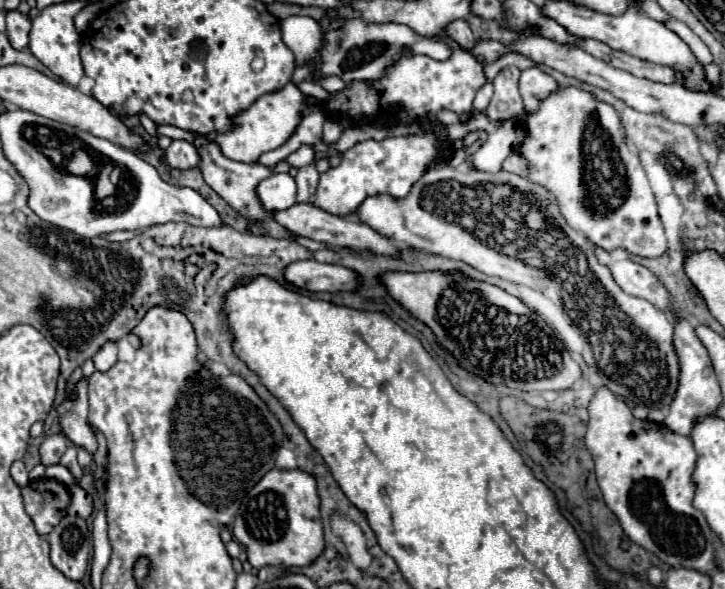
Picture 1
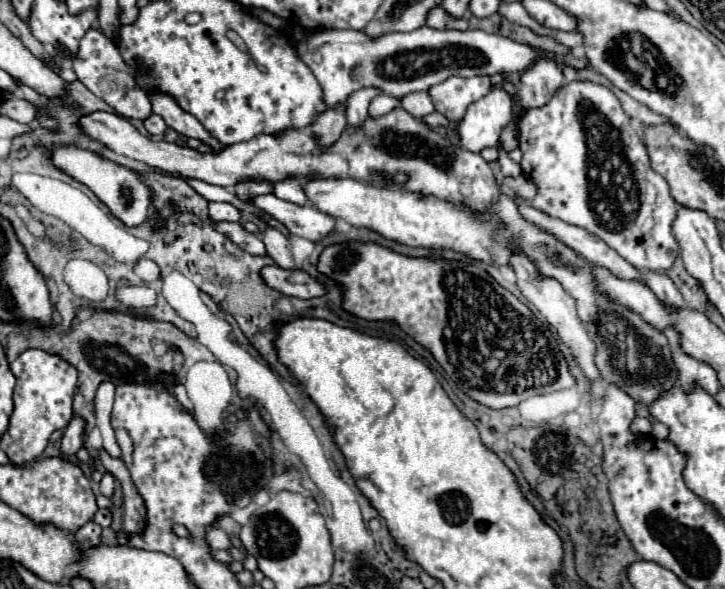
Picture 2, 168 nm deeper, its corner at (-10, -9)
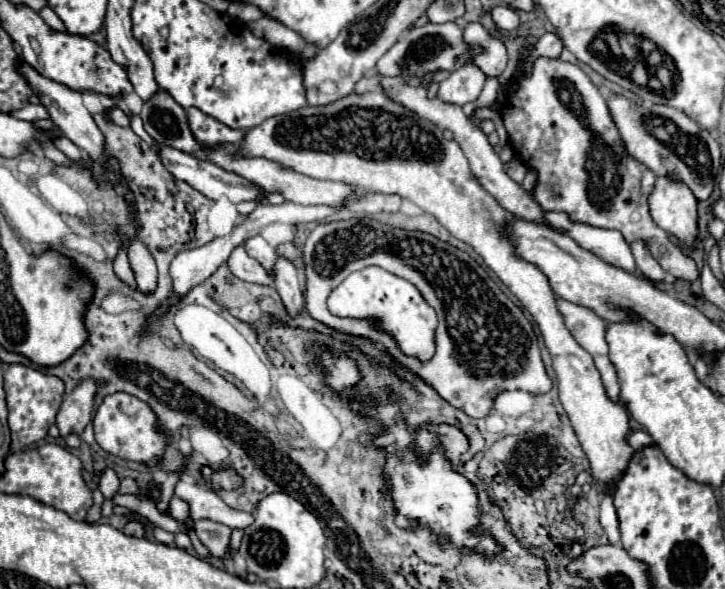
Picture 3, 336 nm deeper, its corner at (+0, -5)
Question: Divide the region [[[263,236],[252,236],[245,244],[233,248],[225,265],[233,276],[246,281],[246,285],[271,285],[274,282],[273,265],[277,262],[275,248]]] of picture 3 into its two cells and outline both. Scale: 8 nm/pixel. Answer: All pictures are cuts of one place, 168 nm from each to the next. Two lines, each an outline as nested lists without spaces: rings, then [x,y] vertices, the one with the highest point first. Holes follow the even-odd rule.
[[[256,235],[248,238],[246,246],[247,254],[251,258],[256,259],[268,271],[268,274],[274,277],[273,265],[276,265],[277,262],[277,253],[275,248],[272,248],[262,237]]]
[[[244,243],[233,248],[225,265],[233,276],[246,281],[246,285],[251,285],[251,282],[254,282],[254,286],[271,285],[274,282],[274,277],[268,274],[268,271],[256,259],[247,254]]]

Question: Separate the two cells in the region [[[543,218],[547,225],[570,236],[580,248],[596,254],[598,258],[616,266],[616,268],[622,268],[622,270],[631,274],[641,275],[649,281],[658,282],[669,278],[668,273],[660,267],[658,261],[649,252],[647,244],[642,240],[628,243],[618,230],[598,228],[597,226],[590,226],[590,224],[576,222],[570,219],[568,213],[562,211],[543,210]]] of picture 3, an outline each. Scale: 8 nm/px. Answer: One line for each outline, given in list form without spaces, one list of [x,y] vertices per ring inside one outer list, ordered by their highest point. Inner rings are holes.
[[[543,210],[543,218],[547,225],[567,234],[580,248],[596,254],[604,262],[622,268],[625,272],[641,275],[632,255],[631,243],[626,241],[620,231],[576,222],[562,211]]]
[[[642,240],[631,242],[632,255],[641,276],[649,281],[662,281],[669,278],[668,273],[658,264],[658,261],[649,252],[647,244]]]

